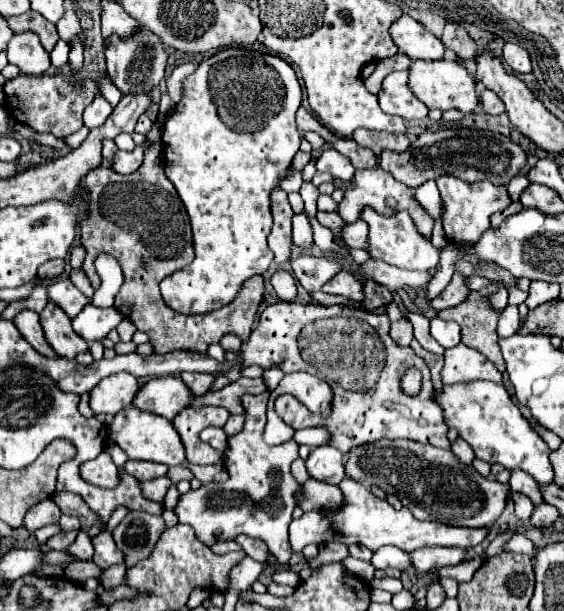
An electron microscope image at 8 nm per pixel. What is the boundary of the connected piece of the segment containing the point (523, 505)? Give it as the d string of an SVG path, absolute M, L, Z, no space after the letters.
M513 493L513 503L515 503L515 515L521 519L521 521L529 521L531 513L533 513L533 503L531 499L523 497L521 493Z

